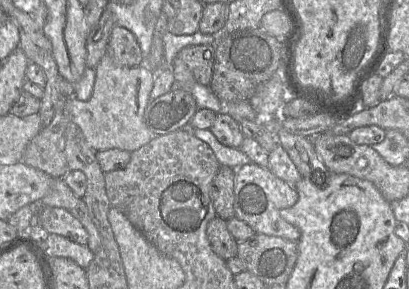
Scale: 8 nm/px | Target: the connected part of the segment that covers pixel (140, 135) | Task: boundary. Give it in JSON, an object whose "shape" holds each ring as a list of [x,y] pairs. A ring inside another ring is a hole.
{"shape":[[[105,53],[95,67],[96,78],[92,96],[88,101],[80,101],[75,96],[62,97],[65,99],[65,108],[73,122],[81,129],[87,143],[96,151],[120,149],[133,152],[149,143],[155,136],[144,122],[144,112],[150,101],[153,88],[155,71],[145,64],[135,67],[124,67],[114,63],[112,58]]]}

